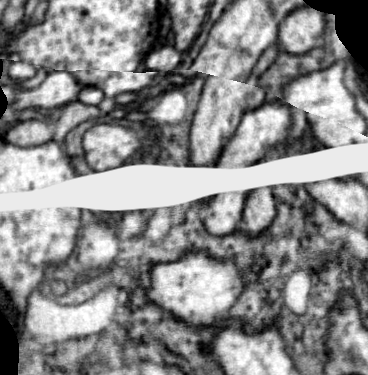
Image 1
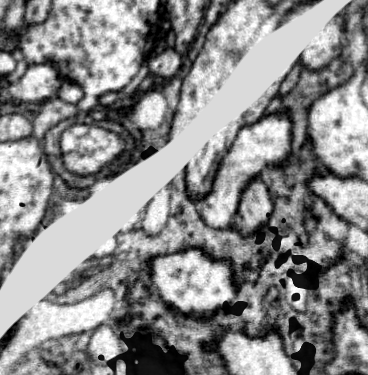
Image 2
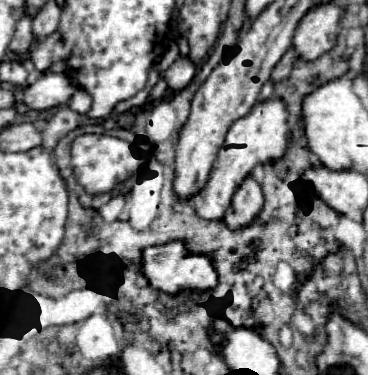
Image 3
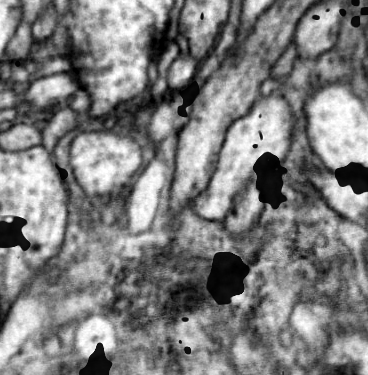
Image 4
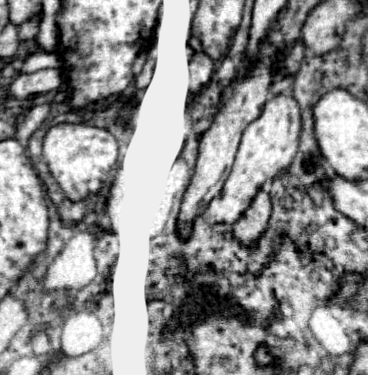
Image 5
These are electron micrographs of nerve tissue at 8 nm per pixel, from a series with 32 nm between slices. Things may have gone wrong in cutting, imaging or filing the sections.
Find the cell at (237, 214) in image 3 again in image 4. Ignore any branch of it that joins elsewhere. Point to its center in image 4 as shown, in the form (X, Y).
(249, 205)

